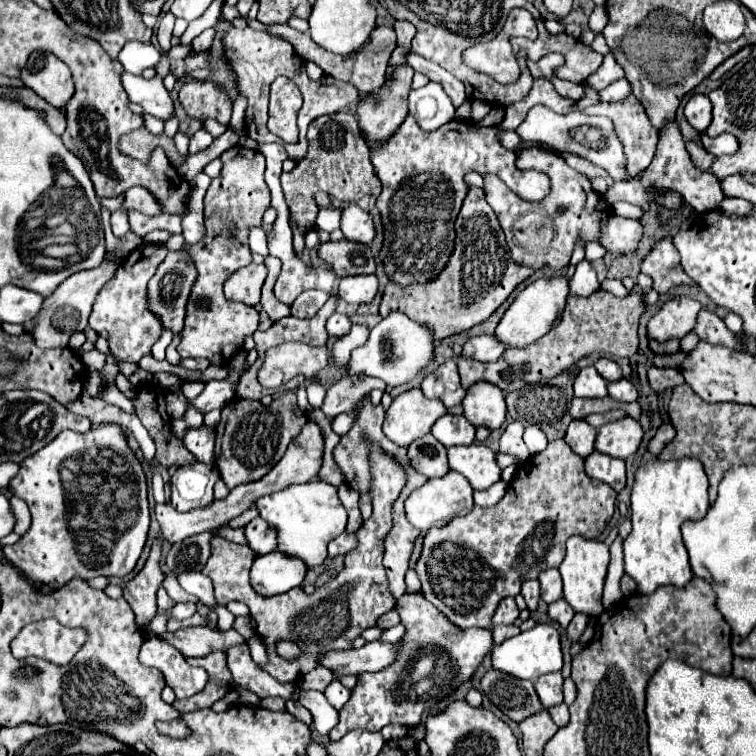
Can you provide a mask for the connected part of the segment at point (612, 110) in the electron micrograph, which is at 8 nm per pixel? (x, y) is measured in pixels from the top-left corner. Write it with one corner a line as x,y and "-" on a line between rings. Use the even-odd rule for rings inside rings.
629,95
623,101
599,103
599,105
587,107
585,113
587,115
605,115
605,117
609,117
615,123
619,139
621,139
621,143
625,145
625,151
627,151
625,157
627,157
629,177
639,177
639,173
643,173
643,169
647,169
647,165
651,163
653,153
655,153
655,145
657,145
657,129
651,125
651,121
649,121
645,109
643,109
643,105
639,103
639,99
635,95

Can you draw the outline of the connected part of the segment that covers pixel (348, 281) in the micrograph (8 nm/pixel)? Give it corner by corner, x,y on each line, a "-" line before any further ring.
375,275
345,277
345,279
341,279
341,285
339,285
339,295
351,305
367,303
375,297
375,293
377,293
377,277

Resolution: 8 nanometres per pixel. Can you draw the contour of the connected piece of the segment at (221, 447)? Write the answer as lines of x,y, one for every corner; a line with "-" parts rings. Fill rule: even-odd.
287,391
269,405
253,399
233,399
221,411
221,421
215,427
215,465
229,489
241,483
251,483
269,473
285,455
289,443
301,433
307,415
297,407
295,391

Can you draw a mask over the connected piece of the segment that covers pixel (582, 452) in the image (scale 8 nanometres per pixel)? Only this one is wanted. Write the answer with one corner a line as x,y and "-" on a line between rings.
571,421
569,429
567,429
567,435
565,435
565,441
571,445
571,449
579,457
585,459
595,449
595,437
597,437
595,427
587,425
585,421

